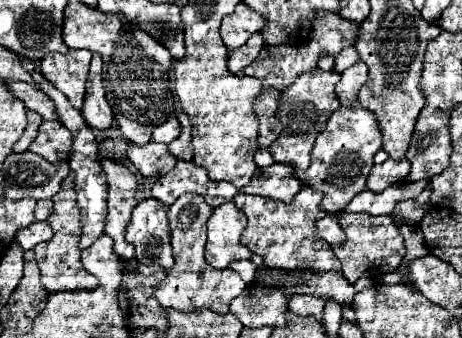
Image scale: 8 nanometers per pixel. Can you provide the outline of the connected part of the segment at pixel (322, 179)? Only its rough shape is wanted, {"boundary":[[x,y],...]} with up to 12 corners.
{"boundary":[[337,109],[297,171],[335,215],[361,191],[381,149],[377,119]]}

